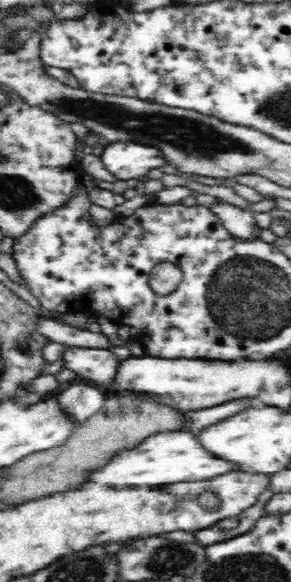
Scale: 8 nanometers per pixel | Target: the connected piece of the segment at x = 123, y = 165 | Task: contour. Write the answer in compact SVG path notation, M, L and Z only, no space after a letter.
M131 141L110 142L103 147L101 161L117 179L137 179L153 167L161 167L163 159L157 149Z

